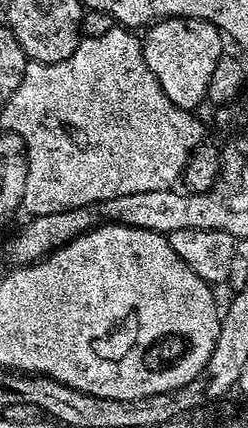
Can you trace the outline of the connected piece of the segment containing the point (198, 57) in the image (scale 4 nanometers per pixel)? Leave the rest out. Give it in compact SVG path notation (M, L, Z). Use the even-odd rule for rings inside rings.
M167 17L164 21L155 21L144 30L141 42L141 54L151 67L151 75L159 79L159 87L175 103L175 107L197 111L201 101L208 95L208 85L219 59L223 34L210 21L200 21L194 17Z

